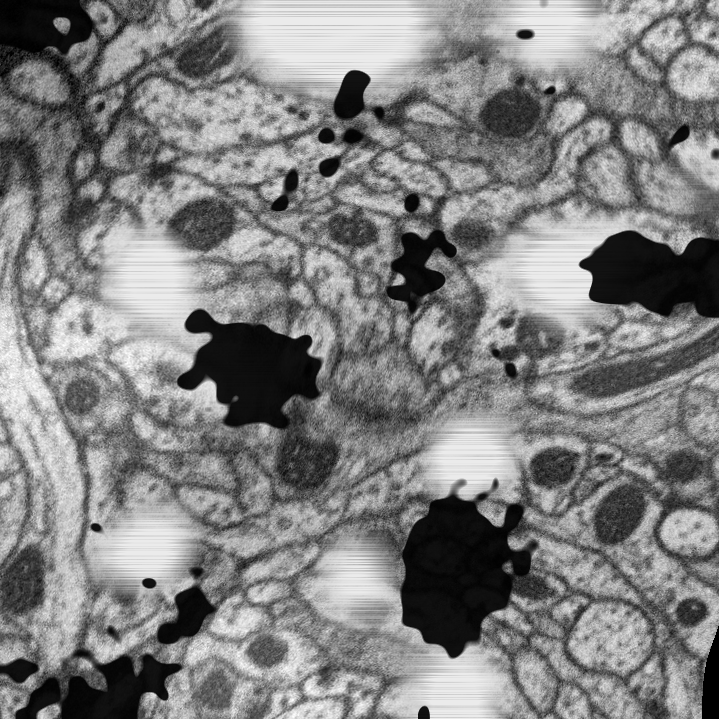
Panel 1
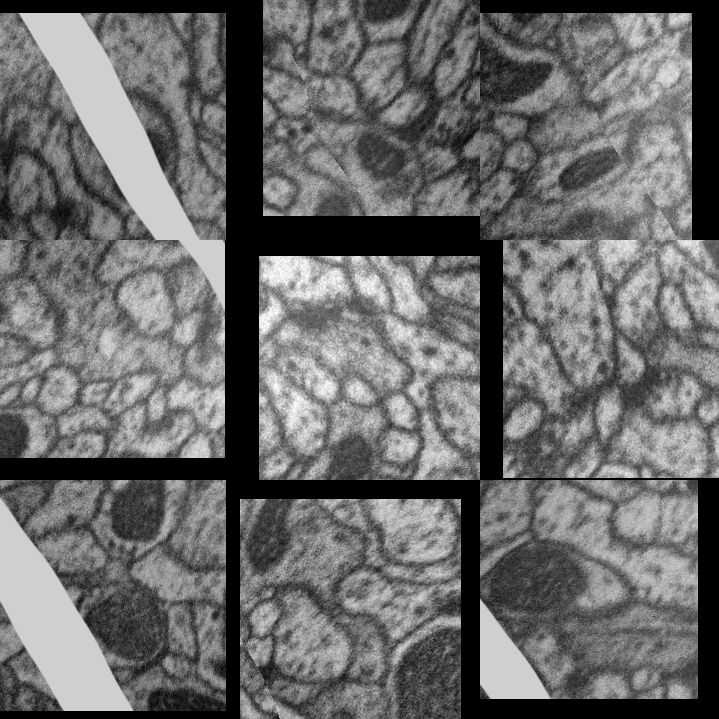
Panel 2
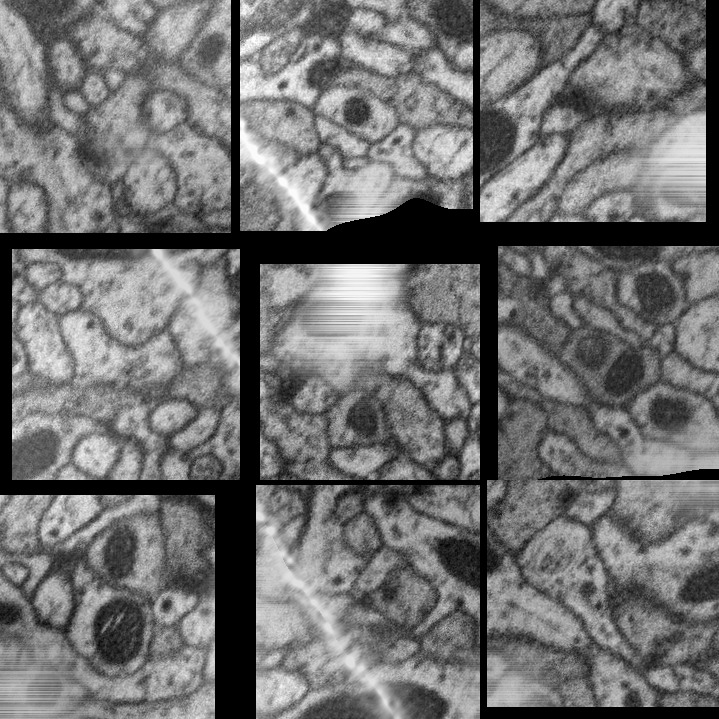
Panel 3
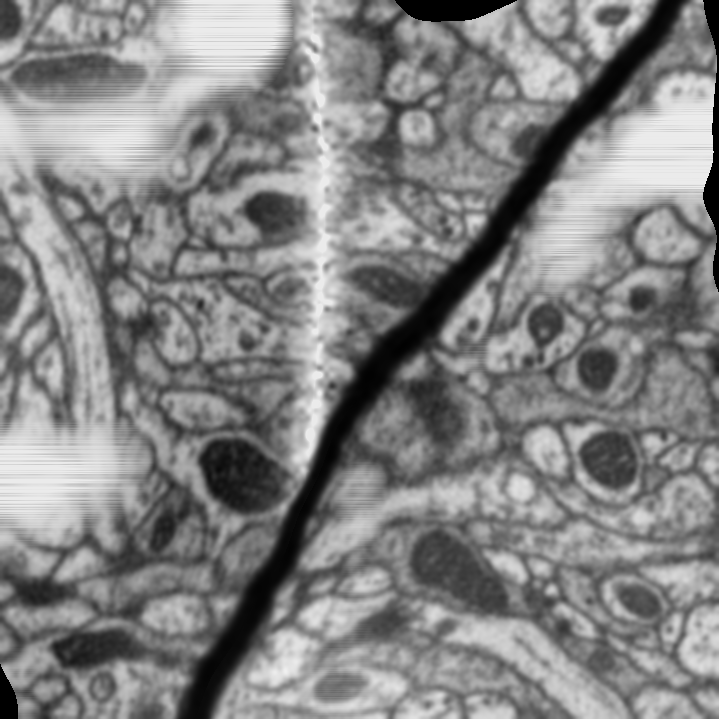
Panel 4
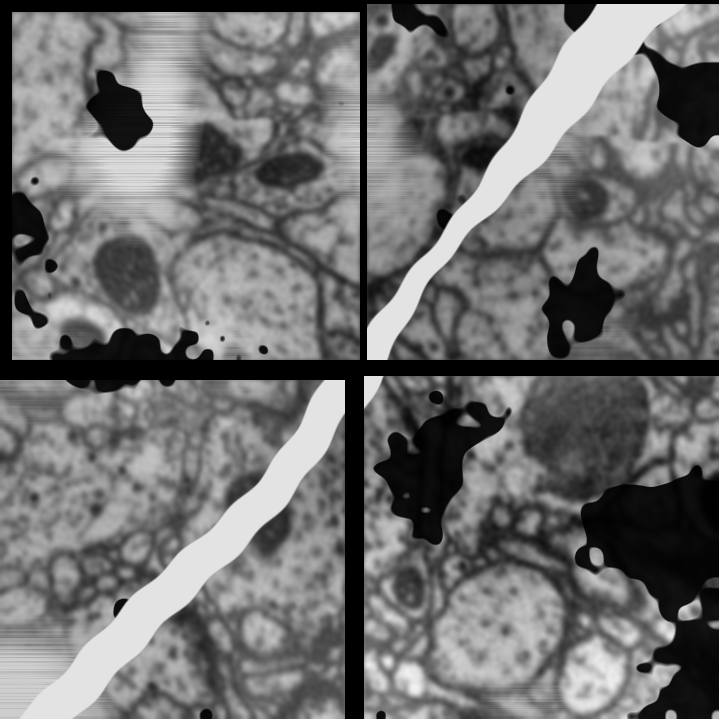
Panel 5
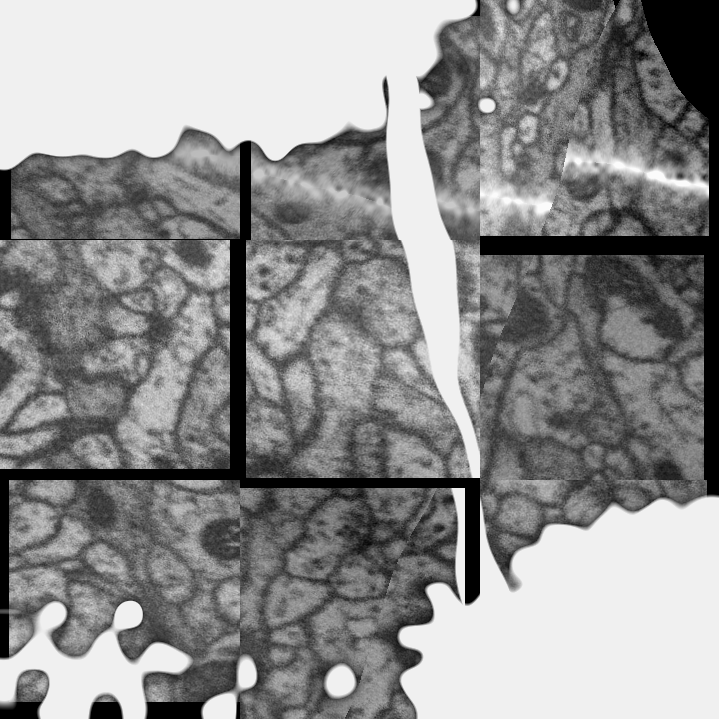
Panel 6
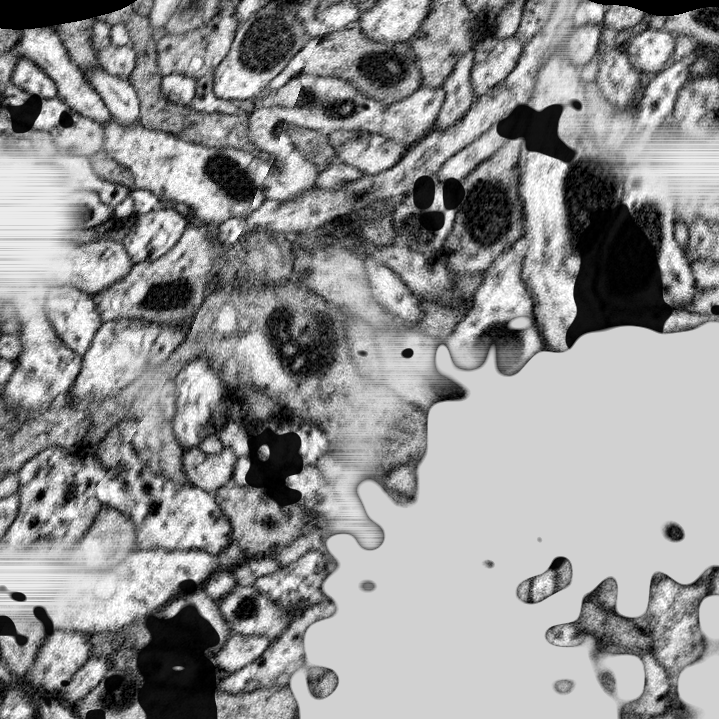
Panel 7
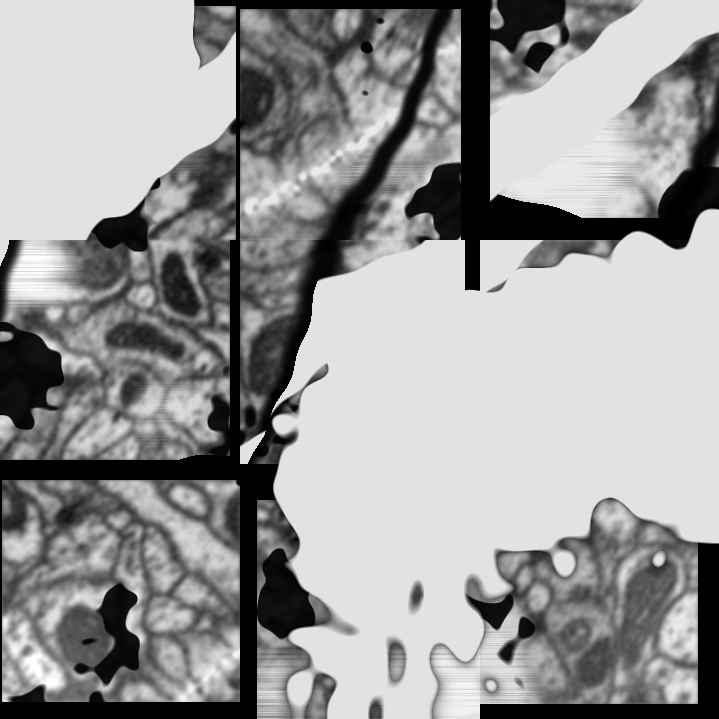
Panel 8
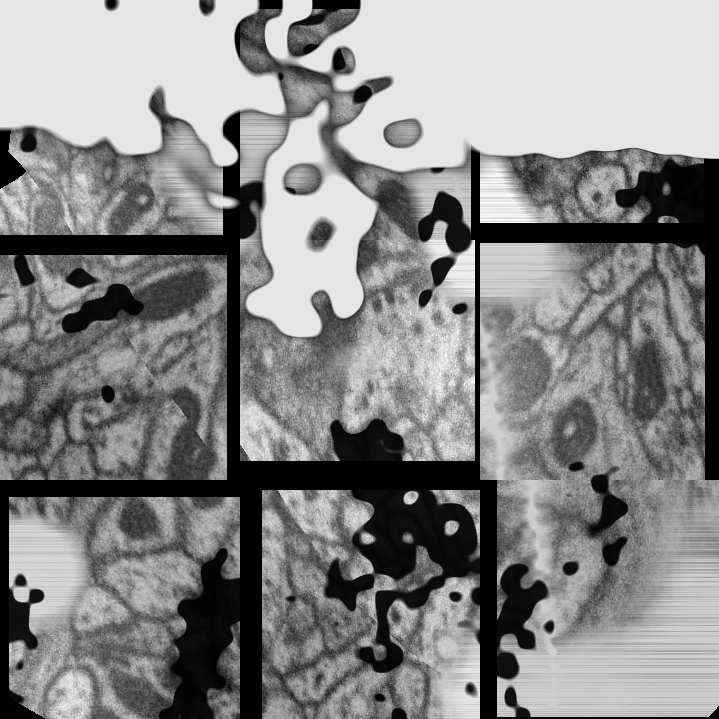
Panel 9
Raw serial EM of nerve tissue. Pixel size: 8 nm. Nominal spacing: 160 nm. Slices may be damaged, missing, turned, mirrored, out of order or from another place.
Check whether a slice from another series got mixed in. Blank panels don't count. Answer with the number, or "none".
5

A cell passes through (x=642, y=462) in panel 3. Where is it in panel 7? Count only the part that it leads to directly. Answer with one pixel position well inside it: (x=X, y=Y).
(x=27, y=76)

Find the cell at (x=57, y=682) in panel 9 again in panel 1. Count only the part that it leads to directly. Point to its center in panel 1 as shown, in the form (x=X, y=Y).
(x=690, y=532)

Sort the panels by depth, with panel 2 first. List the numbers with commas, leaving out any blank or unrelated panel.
2, 8, 6, 3, 4, 1, 7, 9

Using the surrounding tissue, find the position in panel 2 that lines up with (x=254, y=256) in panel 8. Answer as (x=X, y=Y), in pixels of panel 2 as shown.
(x=542, y=185)

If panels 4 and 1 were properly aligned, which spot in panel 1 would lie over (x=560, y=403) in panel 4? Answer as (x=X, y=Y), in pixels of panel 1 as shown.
(x=524, y=414)

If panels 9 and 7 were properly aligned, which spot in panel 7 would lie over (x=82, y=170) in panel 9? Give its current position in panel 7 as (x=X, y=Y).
(x=344, y=35)

